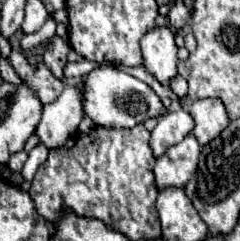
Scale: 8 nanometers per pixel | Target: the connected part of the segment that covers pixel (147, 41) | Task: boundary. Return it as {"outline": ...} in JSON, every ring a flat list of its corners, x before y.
{"outline":[[154,26,140,40,144,66,162,82,168,84,178,72,178,56,174,44,174,32,168,26]]}

